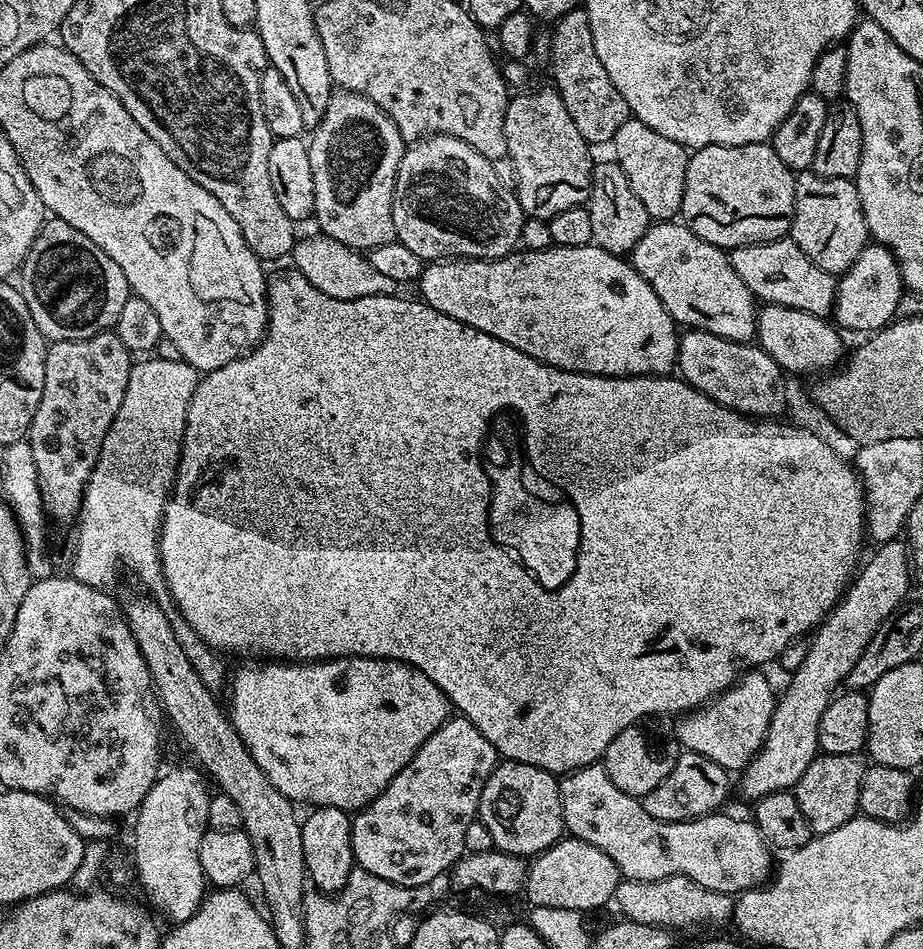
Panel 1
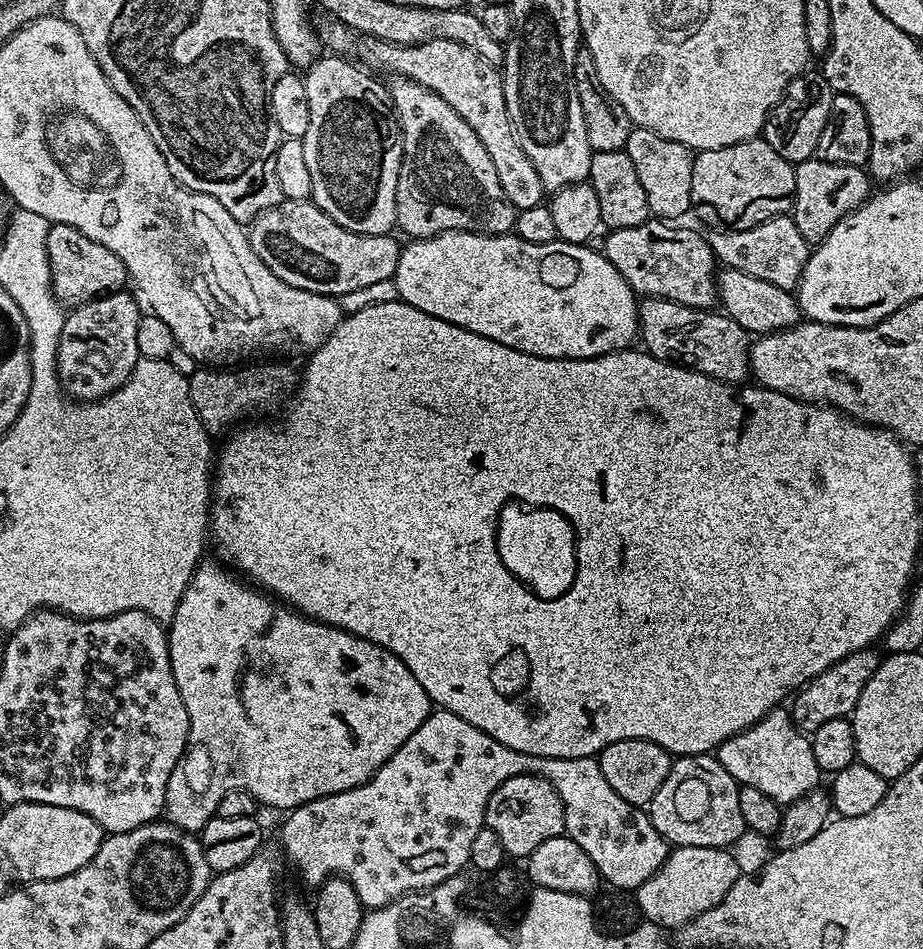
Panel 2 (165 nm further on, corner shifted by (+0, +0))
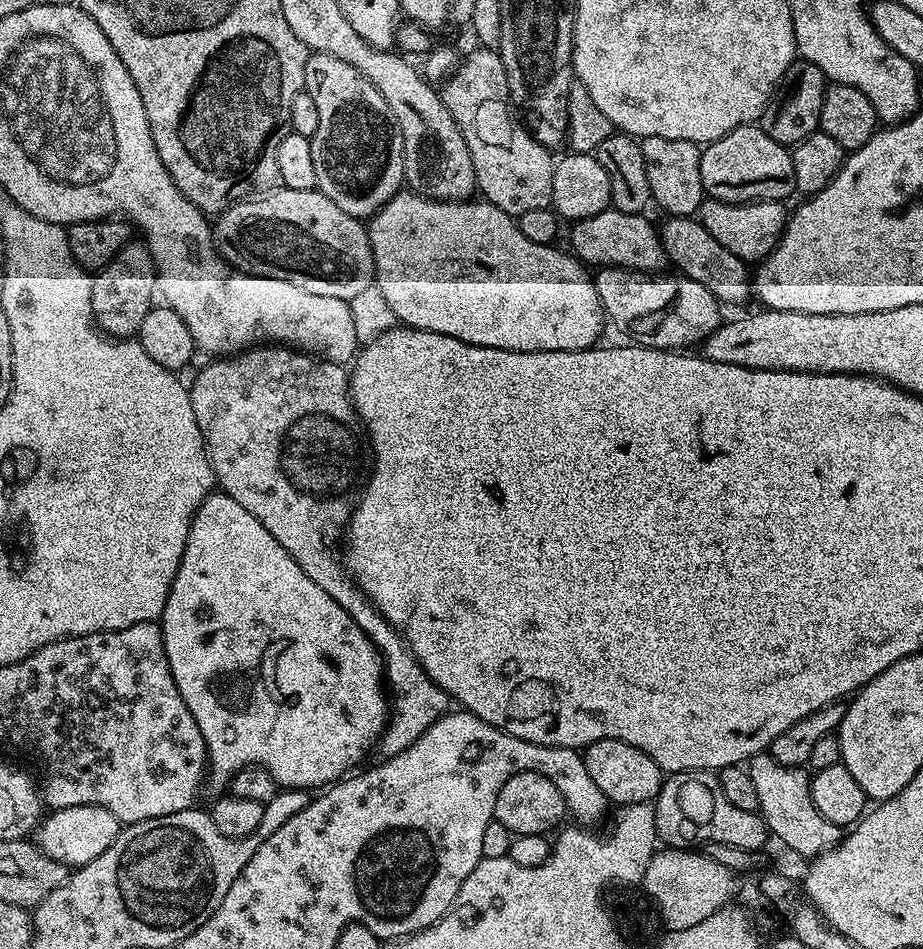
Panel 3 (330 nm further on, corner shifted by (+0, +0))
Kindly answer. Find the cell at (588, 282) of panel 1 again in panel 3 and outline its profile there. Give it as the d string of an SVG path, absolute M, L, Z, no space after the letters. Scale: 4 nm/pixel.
M401 190L394 198L390 198L390 202L386 202L386 206L382 206L382 210L378 210L375 216L371 217L367 230L376 267L374 287L382 290L382 295L385 296L386 303L390 305L390 310L394 310L397 321L409 328L426 330L434 334L446 334L450 338L458 338L474 346L501 348L511 352L553 352L554 350L580 352L583 348L593 347L599 341L596 339L599 338L600 331L606 328L606 317L602 302L598 298L596 281L590 275L589 269L577 260L575 255L567 251L559 252L559 247L530 242L530 238L525 238L522 230L518 230L515 219L507 216L502 210L498 210L498 206L487 202L472 203L471 199L428 200L414 191Z

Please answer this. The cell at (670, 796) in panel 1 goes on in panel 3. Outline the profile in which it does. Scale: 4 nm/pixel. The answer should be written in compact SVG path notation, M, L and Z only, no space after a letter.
M711 771L702 772L673 772L665 779L660 787L660 795L654 801L656 810L656 835L661 845L669 848L695 849L710 842L726 842L726 846L738 846L747 852L760 852L763 844L770 840L770 833L764 817L759 812L738 810L722 794L719 779Z

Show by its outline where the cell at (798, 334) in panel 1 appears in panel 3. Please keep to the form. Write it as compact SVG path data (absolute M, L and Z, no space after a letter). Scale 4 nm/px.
M673 216L665 219L658 235L664 243L665 257L673 264L675 271L681 276L689 276L694 282L702 282L710 294L720 301L721 305L744 304L754 292L754 284L750 279L750 268L743 260L739 260L726 246L721 246L712 235L700 225L699 219L690 216Z

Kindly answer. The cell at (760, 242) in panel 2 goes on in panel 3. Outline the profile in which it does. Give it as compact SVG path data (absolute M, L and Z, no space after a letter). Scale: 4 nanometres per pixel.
M706 198L700 203L698 219L700 225L704 227L706 231L708 231L721 246L726 246L726 250L730 250L730 254L734 254L739 260L743 260L745 262L759 262L761 260L766 260L770 253L774 251L776 245L780 242L780 236L784 233L784 226L788 223L788 217L790 215L789 209L786 210L784 209L784 207L785 205L779 200L754 200L750 204L727 204L726 202L722 202L721 200Z

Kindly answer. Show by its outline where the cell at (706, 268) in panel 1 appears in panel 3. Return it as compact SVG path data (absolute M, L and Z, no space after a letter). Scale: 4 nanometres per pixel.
M608 207L602 214L594 214L594 218L577 220L571 225L572 248L577 260L585 265L602 268L627 268L629 272L655 273L666 264L664 243L658 235L657 225L647 220L647 215L639 212L620 212Z

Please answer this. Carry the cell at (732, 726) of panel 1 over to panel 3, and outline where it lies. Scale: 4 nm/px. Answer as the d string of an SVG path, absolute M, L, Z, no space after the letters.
M761 754L747 761L746 767L758 793L759 813L764 817L769 833L776 836L792 852L800 856L815 858L829 852L842 839L841 825L826 822L822 814L818 814L818 806L814 806L812 797L812 781L804 768L791 768L774 762L771 754Z

